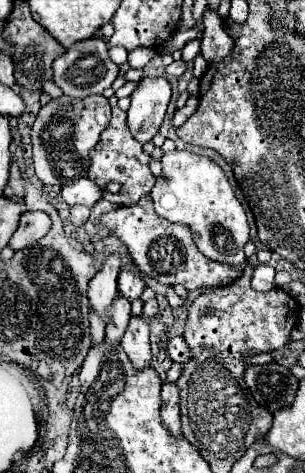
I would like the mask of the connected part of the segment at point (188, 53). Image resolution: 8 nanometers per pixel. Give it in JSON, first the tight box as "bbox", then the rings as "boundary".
{"bbox":[182,39,201,62],"boundary":[[[194,39],[190,41],[183,49],[182,49],[182,60],[185,62],[190,62],[197,54],[200,53],[201,43],[200,39]]]}

